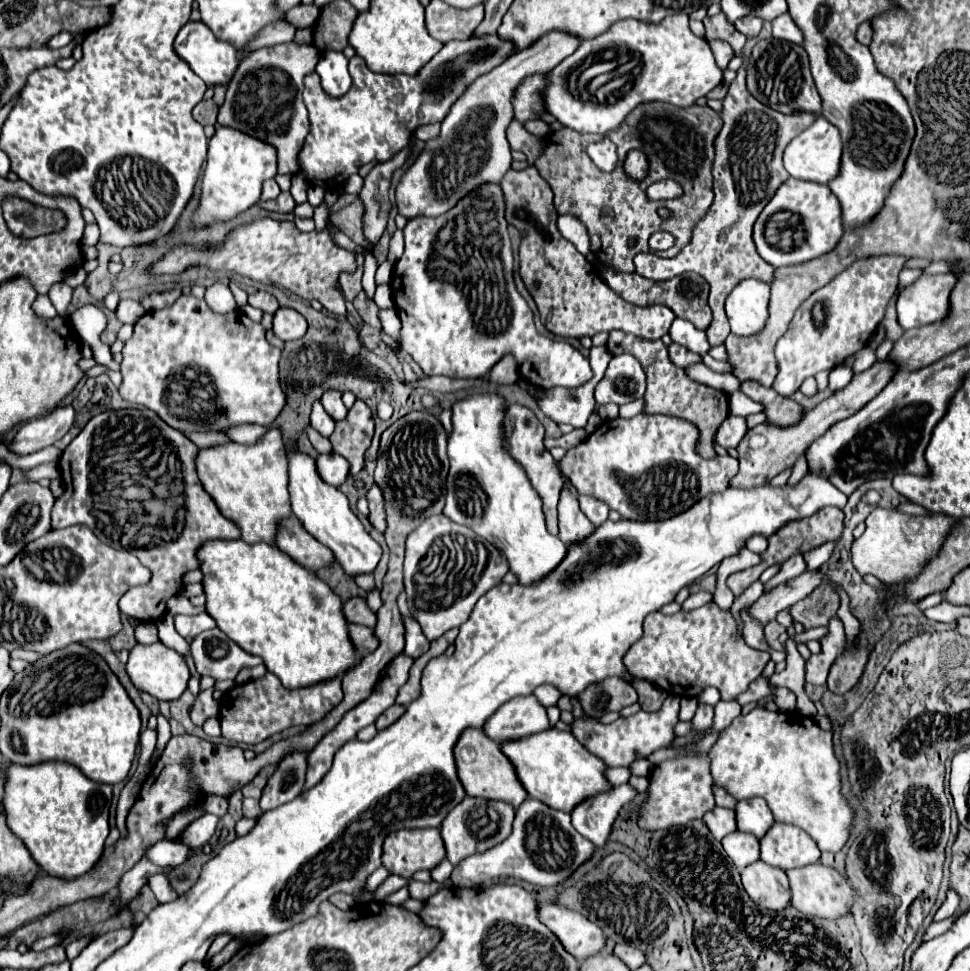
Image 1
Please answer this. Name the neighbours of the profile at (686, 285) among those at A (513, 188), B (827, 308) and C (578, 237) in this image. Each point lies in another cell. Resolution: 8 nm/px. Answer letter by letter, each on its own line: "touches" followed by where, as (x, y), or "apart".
A: touches (668, 308)
B: apart
C: apart

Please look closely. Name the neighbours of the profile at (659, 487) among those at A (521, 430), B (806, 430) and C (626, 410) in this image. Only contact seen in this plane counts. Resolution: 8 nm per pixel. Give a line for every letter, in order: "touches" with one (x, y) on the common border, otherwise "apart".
A: touches (559, 469)
B: touches (735, 474)
C: touches (629, 417)

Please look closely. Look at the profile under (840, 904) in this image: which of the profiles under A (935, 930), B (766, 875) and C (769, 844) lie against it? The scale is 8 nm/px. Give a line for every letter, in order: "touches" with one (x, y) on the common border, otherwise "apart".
A: apart
B: touches (788, 886)
C: touches (801, 866)

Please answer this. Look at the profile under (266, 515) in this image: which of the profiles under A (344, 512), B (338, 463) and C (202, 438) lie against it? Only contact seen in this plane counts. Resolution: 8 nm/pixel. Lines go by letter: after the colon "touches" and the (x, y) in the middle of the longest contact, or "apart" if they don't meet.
A: touches (288, 484)
B: apart
C: touches (213, 445)

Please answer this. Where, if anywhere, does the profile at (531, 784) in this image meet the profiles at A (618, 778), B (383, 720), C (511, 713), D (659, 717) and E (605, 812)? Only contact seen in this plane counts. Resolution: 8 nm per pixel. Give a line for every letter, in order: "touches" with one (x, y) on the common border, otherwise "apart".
A: touches (606, 779)
B: apart
C: touches (525, 735)
D: touches (587, 750)
E: touches (589, 796)

